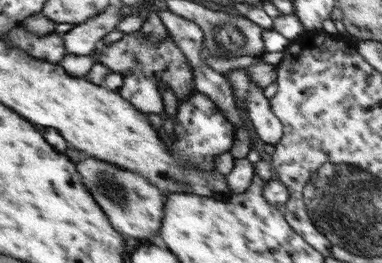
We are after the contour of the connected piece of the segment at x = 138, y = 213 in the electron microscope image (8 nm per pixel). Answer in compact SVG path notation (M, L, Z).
M85 158L77 164L79 174L83 174L83 182L91 186L91 194L95 194L95 200L103 210L107 210L107 216L111 218L111 224L121 234L129 234L133 238L151 238L159 234L161 220L163 220L163 189L153 186L149 178L133 171L125 170L119 165L103 162L99 158Z

